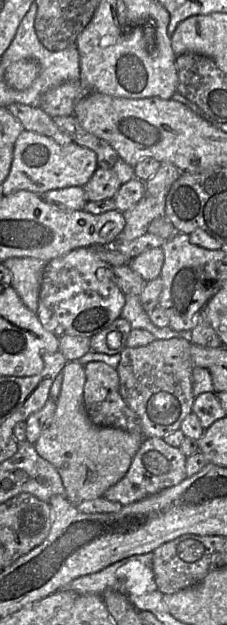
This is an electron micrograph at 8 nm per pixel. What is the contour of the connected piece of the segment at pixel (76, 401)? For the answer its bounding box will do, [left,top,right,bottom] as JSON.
[34,362,144,505]

